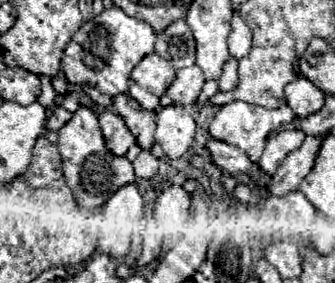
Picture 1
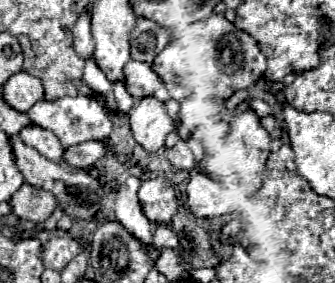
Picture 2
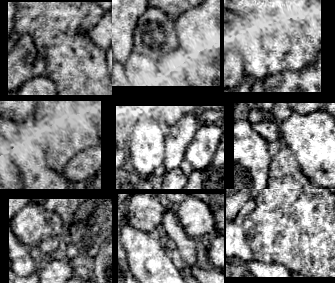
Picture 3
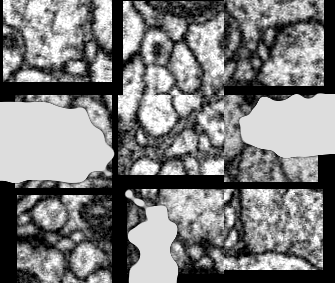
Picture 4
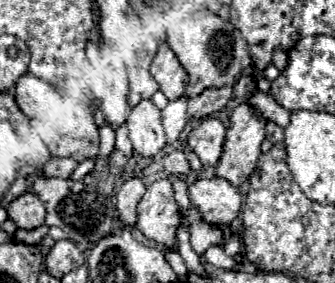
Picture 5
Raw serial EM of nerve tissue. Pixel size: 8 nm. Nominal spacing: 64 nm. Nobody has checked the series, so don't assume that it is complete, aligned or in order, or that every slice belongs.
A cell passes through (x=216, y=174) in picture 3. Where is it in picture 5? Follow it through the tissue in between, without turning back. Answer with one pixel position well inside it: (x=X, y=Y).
(x=244, y=135)

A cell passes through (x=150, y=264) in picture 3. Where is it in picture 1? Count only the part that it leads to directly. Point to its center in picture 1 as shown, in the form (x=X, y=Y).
(x=182, y=261)

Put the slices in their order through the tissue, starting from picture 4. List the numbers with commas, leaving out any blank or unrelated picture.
4, 5, 2, 1, 3

